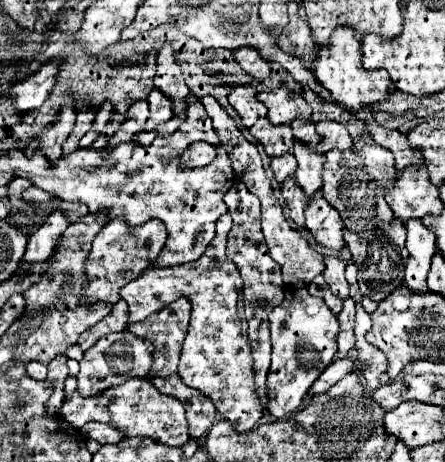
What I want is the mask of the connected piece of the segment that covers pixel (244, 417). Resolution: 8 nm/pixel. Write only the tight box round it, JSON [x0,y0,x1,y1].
[121,214,263,432]

